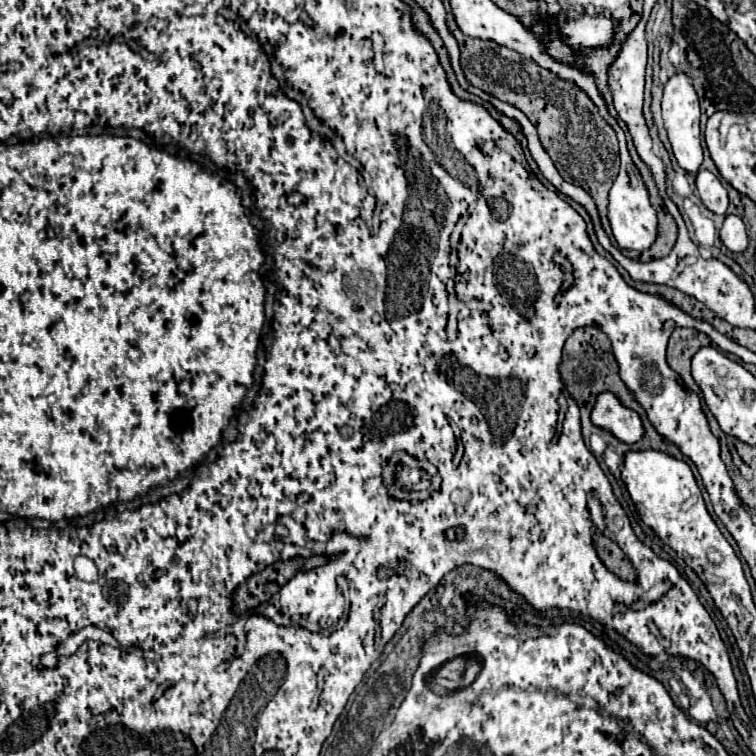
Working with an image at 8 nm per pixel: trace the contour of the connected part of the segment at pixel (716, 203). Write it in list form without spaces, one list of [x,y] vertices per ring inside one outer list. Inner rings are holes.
[[[699,171],[695,185],[697,185],[697,195],[701,197],[703,205],[713,213],[723,215],[729,205],[729,199],[727,199],[727,191],[717,181],[717,177],[709,171]]]

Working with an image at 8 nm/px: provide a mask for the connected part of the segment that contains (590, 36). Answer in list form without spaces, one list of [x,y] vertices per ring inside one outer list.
[[[577,17],[567,21],[559,31],[571,47],[605,47],[613,37],[613,21],[607,17]]]

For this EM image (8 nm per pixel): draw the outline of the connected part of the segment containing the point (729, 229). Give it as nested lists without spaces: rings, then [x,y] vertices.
[[[727,215],[723,225],[721,225],[721,231],[719,231],[719,237],[723,241],[723,245],[733,251],[733,253],[741,253],[747,249],[747,233],[745,233],[745,225],[741,221],[741,217],[737,215]]]

